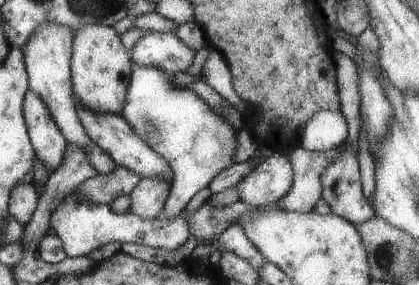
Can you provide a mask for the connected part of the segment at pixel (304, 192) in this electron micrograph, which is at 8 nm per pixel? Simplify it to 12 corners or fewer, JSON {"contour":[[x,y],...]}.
{"contour":[[300,147],[287,155],[291,188],[274,204],[312,212],[322,197],[320,174],[338,157]]}

